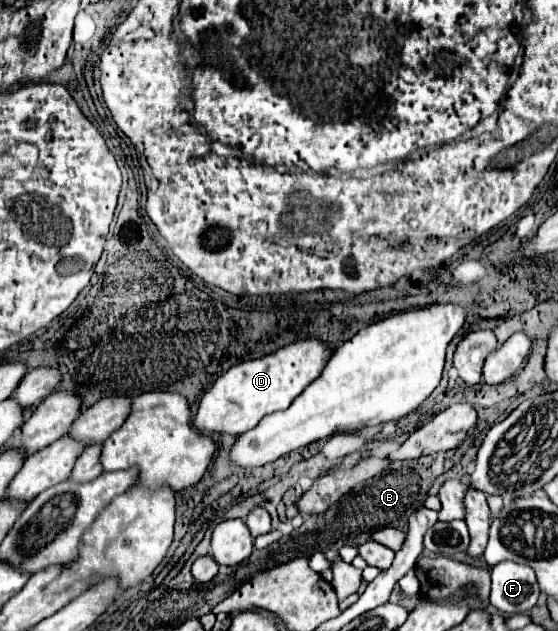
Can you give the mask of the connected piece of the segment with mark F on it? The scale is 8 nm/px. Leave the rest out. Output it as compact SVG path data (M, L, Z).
M502 561L492 567L492 591L490 603L502 613L524 613L538 601L540 587L530 567Z

